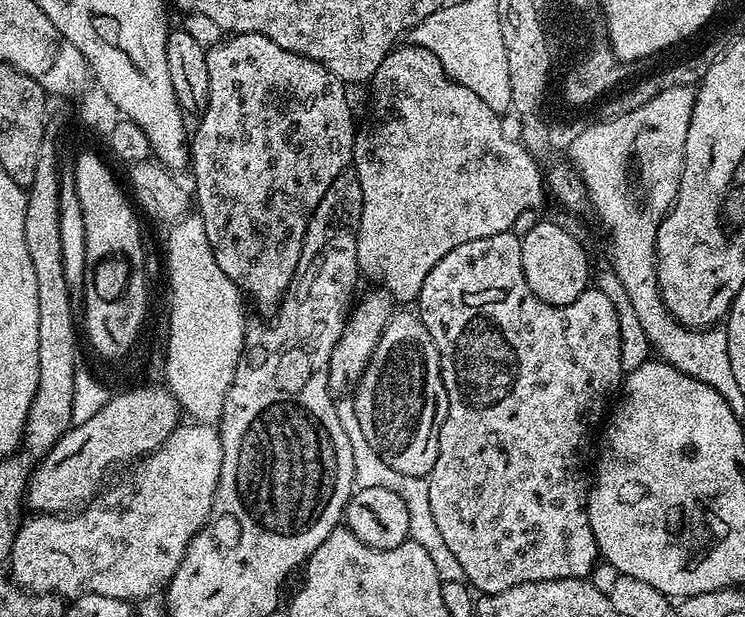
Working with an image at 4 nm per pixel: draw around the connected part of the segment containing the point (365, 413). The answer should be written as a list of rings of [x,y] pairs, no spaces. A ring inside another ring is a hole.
[[[397,311],[388,320],[364,373],[354,386],[354,399],[358,426],[362,426],[366,442],[374,446],[374,454],[378,454],[378,458],[382,458],[386,466],[398,470],[398,474],[427,477],[440,453],[438,434],[446,418],[448,395],[440,373],[440,355],[426,326],[415,311]]]

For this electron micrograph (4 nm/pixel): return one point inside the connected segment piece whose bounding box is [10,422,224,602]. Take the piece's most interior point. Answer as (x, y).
(127, 542)

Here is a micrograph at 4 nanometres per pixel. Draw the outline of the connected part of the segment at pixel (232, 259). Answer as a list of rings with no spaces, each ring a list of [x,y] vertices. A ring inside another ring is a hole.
[[[238,32],[229,35],[219,44],[209,47],[206,51],[206,74],[208,75],[208,105],[204,112],[199,113],[200,125],[194,128],[190,136],[190,173],[192,172],[192,180],[196,183],[194,204],[195,207],[196,204],[200,207],[197,208],[198,215],[206,226],[206,238],[210,238],[210,250],[214,250],[214,262],[222,266],[222,274],[226,274],[226,278],[230,278],[230,282],[234,282],[245,297],[253,296],[262,307],[272,310],[284,299],[286,290],[290,286],[292,275],[298,266],[298,258],[302,254],[306,226],[318,202],[322,202],[322,194],[330,190],[332,183],[343,172],[349,171],[352,163],[352,151],[356,149],[358,124],[352,121],[352,108],[348,105],[349,89],[343,80],[339,80],[330,70],[326,70],[326,66],[302,54],[294,54],[278,46],[278,42],[253,32]]]

